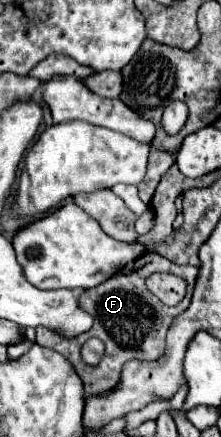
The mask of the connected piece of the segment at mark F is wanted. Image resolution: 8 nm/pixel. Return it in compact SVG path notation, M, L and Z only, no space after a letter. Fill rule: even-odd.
M145 253L143 257L135 259L133 267L121 269L109 281L101 283L95 289L87 289L87 291L81 293L81 297L79 297L81 309L85 309L95 319L93 327L87 333L83 333L81 337L75 337L73 341L61 341L61 337L53 337L53 333L45 333L45 329L36 329L36 343L41 343L41 347L49 347L49 349L61 353L63 357L67 357L73 363L73 367L77 369L79 377L83 379L85 395L95 397L95 395L109 393L111 389L115 389L119 385L121 369L123 369L123 365L127 361L131 361L131 359L157 361L157 359L161 359L165 355L167 329L169 329L173 317L189 307L191 293L193 293L197 277L199 277L199 269L197 267L175 265L169 259L163 259L163 257L159 257L155 253ZM155 271L169 271L169 273L181 275L187 281L187 295L185 295L185 299L179 305L175 305L175 307L163 305L145 287L145 279L151 273L155 273ZM89 337L97 337L97 339L101 339L105 343L105 357L103 357L103 361L97 367L89 367L81 359L81 345Z

